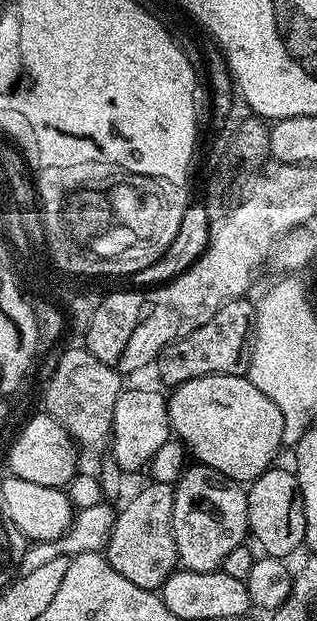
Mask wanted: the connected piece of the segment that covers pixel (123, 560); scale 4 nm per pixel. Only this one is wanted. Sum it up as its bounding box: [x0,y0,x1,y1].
[105,481,177,592]

